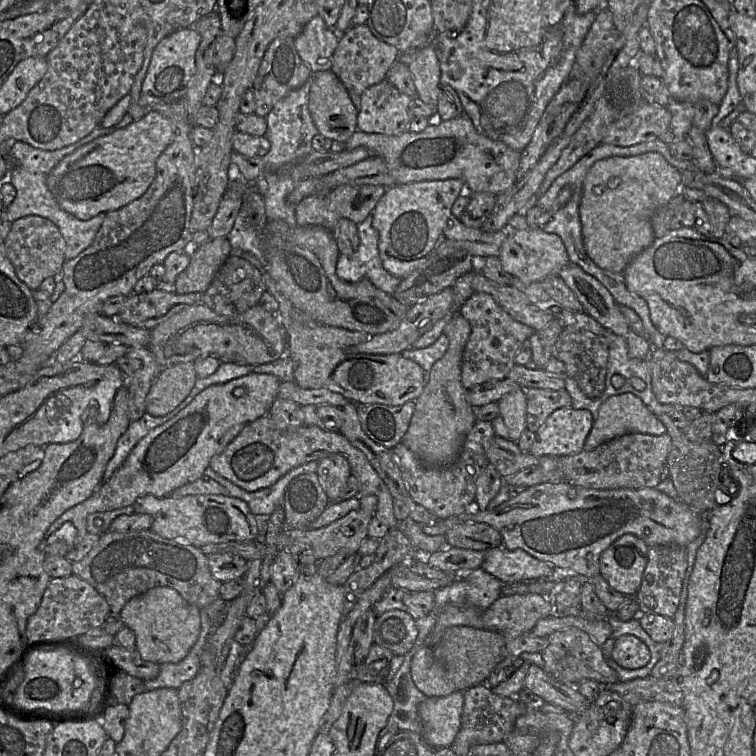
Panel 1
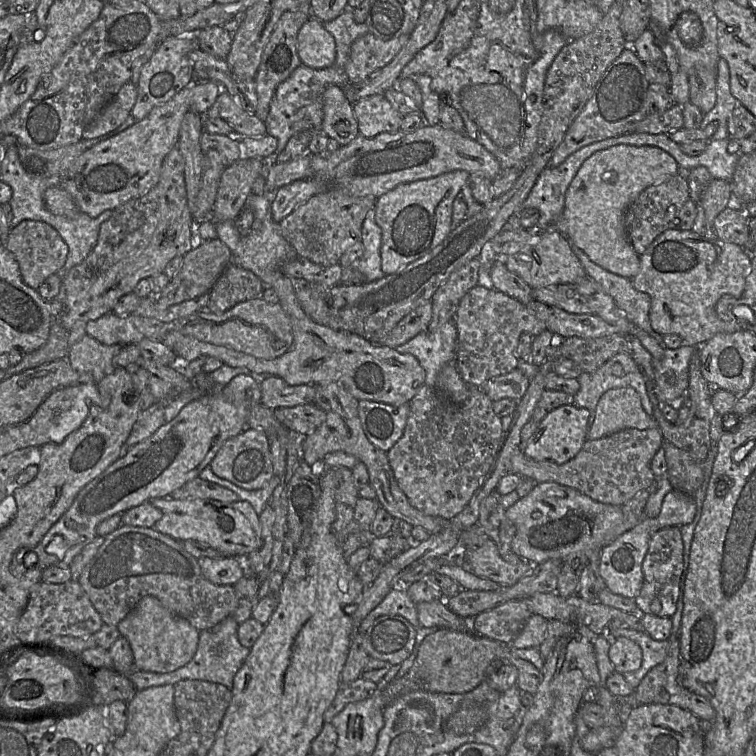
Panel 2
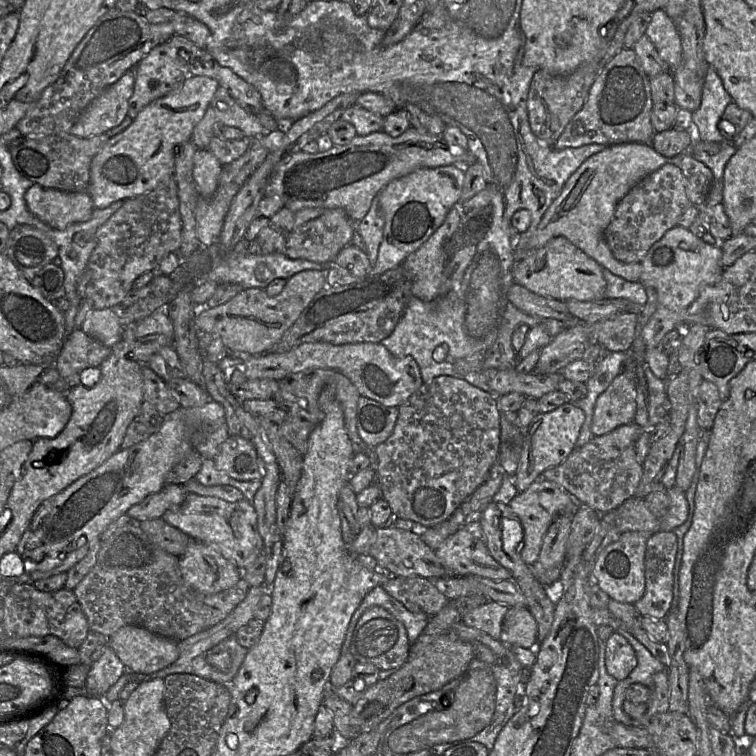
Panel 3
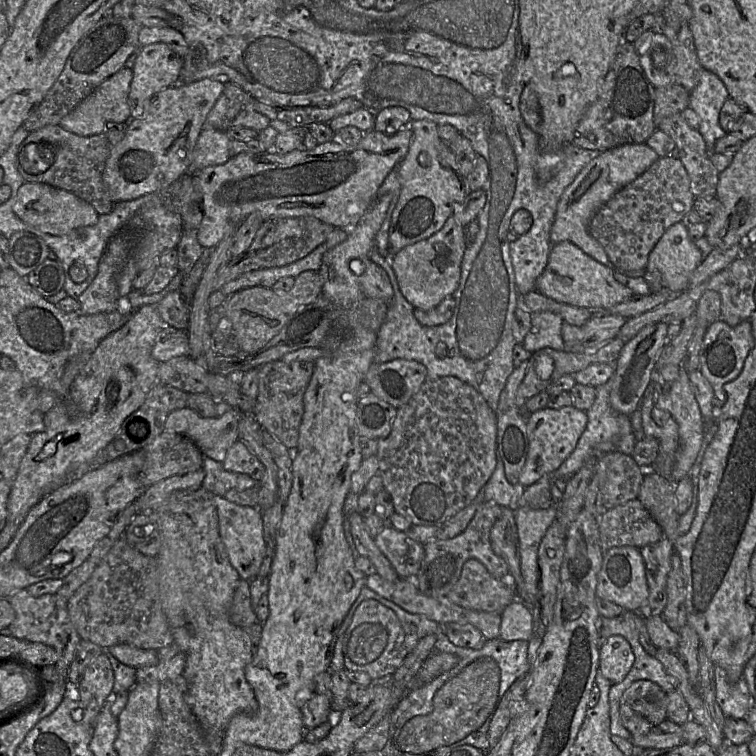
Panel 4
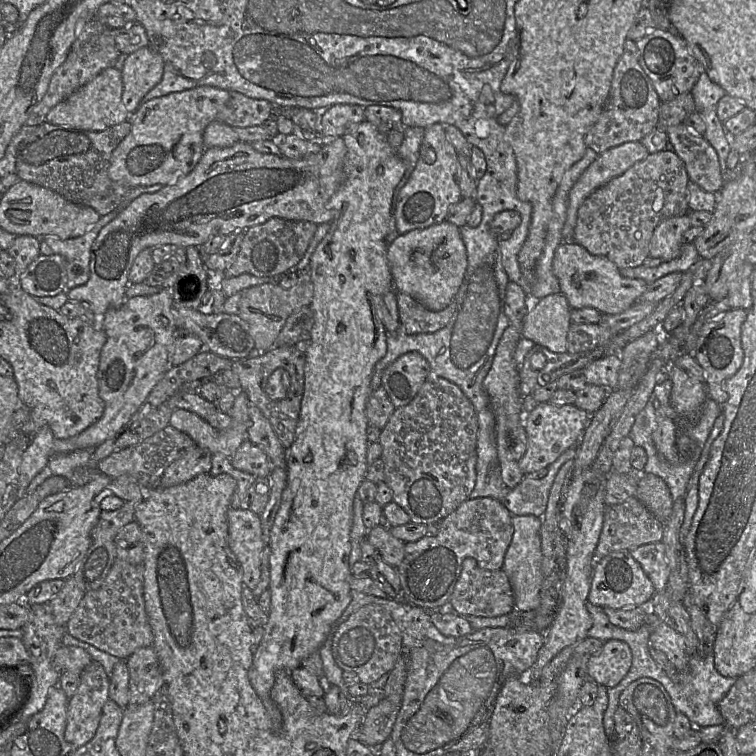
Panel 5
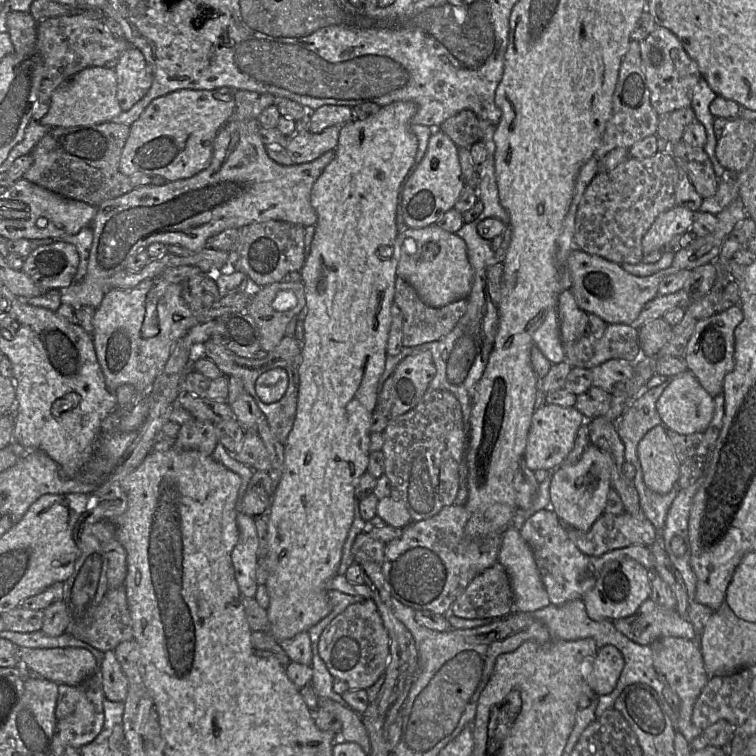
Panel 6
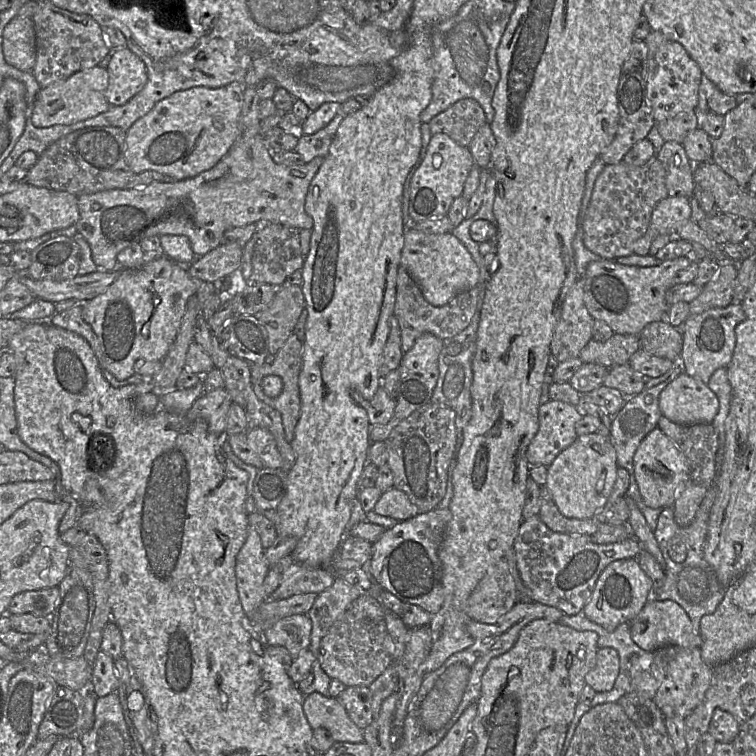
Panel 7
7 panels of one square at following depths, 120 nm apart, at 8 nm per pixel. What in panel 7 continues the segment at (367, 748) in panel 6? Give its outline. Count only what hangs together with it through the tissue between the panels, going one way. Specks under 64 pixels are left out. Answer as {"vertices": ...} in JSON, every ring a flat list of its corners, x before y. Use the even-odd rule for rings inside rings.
{"vertices":[[313,692,304,697,303,711,313,730,325,728,335,742,364,741,363,730,350,719,337,697]]}

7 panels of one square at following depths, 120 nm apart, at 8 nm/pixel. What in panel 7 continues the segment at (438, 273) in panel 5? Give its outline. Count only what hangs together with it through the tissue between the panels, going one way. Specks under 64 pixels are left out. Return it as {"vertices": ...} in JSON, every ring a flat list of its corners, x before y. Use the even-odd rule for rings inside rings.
{"vertices":[[405,228,401,265,411,274,424,298,433,306,444,306,456,295,479,284,480,270,471,253,451,232,426,234]]}

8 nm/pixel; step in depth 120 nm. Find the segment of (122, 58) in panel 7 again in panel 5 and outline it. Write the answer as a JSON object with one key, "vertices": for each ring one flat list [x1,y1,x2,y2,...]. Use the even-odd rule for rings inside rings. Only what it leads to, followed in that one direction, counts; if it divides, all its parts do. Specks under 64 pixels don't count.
{"vertices":[[143,47,129,54,121,69,122,102,129,113,134,113,144,96,162,79,164,63,152,47]]}

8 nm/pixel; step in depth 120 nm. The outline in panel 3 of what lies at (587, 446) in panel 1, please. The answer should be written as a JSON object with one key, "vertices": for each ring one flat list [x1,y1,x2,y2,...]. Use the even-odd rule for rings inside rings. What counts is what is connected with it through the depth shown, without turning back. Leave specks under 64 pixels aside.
{"vertices":[[631,355,627,367,597,399,592,418,592,433,603,436,634,422,637,411,636,361]]}

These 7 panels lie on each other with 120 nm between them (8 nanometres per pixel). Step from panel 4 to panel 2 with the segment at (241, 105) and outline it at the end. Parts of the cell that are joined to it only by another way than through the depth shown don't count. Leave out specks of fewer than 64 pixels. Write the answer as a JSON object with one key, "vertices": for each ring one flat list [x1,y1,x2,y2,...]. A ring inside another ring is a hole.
{"vertices":[[222,89,214,104,202,116,225,120,233,128,235,138,263,137,267,134,265,123,254,113,245,111,227,91]]}

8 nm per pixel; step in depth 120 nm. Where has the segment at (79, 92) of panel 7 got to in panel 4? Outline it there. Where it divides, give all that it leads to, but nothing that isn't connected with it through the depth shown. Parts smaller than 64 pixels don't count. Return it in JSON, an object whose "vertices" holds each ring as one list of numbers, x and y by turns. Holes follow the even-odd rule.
{"vertices":[[123,67,104,80,90,95,83,99,69,114,62,118,59,125,79,136,92,136,106,131,118,124,127,124,130,109,127,103,133,71]]}

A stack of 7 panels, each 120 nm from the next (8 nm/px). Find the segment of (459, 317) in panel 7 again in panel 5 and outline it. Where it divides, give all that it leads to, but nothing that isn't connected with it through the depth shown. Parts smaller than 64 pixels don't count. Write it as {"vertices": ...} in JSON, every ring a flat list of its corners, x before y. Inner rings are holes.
{"vertices":[[396,293,400,323,408,335,431,334,447,326,456,310,455,299,440,312,425,308,408,294]]}

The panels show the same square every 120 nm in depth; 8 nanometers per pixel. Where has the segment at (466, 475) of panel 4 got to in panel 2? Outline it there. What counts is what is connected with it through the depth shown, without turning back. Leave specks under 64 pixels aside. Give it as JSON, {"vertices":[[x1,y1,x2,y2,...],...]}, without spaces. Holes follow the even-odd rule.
{"vertices":[[424,385,409,406,403,436,387,452,390,466,400,489,414,508,429,516,451,520,463,511,489,473,504,441,502,420,493,411,493,401,477,386,470,386,467,400,456,404,435,387]]}

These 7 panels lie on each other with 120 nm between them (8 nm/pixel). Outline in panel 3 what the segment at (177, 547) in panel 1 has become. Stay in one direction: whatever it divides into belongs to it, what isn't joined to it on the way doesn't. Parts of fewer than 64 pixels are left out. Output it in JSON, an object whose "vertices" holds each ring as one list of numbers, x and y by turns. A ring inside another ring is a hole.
{"vertices":[[132,521,102,543,95,565,73,592,88,620,90,631,110,637,123,626,137,625,154,634,181,641,223,621,245,599,249,588,247,581,241,578,235,586,215,594,193,589,182,577,179,557,154,544,137,522]]}

